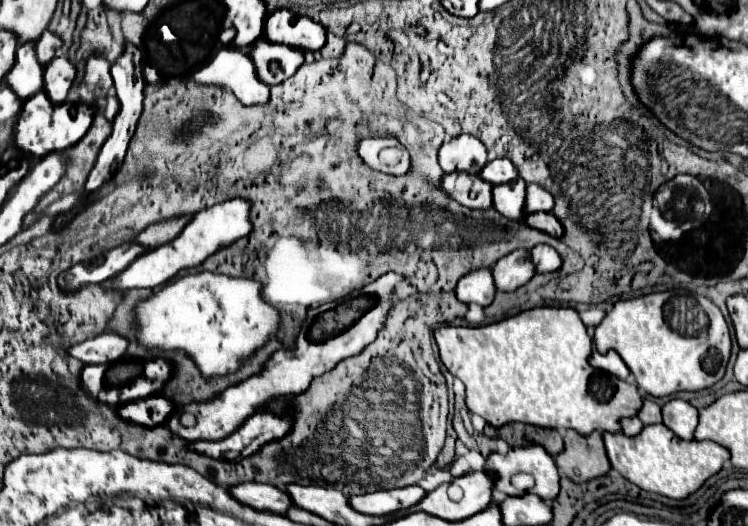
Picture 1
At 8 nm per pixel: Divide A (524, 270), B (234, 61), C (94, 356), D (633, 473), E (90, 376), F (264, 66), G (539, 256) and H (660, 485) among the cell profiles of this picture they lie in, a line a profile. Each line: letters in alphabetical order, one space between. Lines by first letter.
A
B
C
D H
E
F
G

